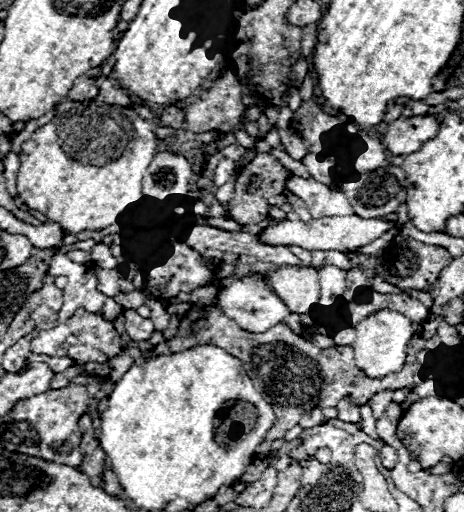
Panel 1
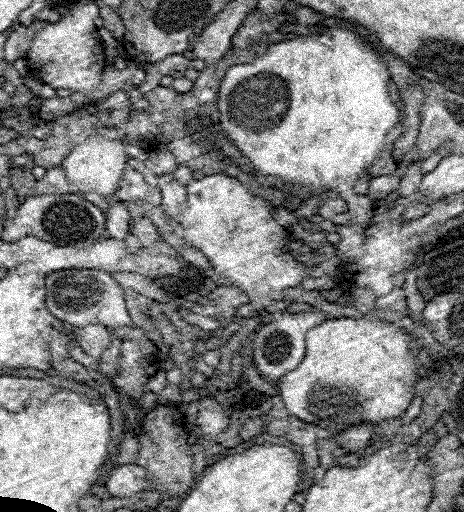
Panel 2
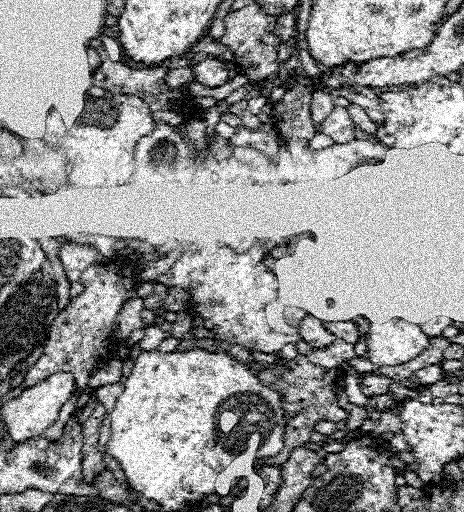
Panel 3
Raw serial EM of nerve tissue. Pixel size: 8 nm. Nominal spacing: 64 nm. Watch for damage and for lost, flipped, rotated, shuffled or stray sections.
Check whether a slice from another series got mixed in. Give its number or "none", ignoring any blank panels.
none

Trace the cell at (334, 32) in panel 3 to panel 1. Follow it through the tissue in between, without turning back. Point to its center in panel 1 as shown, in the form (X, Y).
(397, 13)

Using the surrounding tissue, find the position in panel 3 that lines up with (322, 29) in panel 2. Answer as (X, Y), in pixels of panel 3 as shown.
(196, 507)

